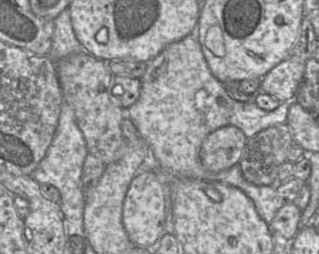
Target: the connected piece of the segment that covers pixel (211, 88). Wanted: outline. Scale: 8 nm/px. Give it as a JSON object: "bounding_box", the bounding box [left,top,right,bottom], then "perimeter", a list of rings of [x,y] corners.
{"bounding_box":[125,26,290,225],"perimeter":[[[197,26],[191,34],[168,44],[151,59],[140,81],[140,96],[125,110],[125,117],[130,118],[148,144],[159,168],[172,178],[220,182],[242,190],[253,201],[259,216],[270,225],[277,211],[284,206],[276,188],[248,182],[239,163],[218,173],[206,170],[200,159],[200,148],[210,133],[224,126],[238,127],[249,139],[271,126],[287,123],[290,102],[266,111],[255,103],[256,95],[250,95],[253,96],[251,102],[231,98],[225,84],[215,78],[204,59]]]}

